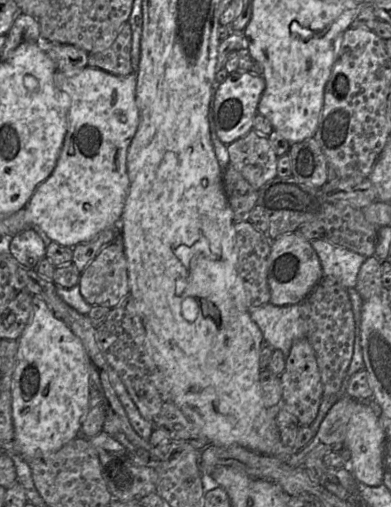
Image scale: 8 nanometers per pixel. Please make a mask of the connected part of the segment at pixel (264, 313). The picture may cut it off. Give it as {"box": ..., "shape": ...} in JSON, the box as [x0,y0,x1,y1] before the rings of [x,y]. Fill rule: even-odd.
{"box":[249,302,307,359],"shape":[[[268,302],[249,308],[249,314],[261,330],[264,341],[281,350],[285,359],[293,343],[307,335],[300,304],[276,306]]]}

